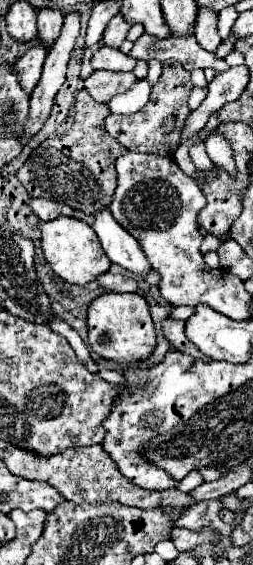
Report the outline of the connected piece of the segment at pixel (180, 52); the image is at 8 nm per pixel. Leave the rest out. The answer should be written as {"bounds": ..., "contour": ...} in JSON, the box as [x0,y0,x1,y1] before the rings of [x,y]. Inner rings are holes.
{"bounds":[130,33,214,71],"contour":[[[144,33],[132,47],[130,55],[136,59],[136,61],[152,61],[152,59],[158,59],[158,61],[168,61],[174,59],[182,63],[182,67],[186,71],[192,71],[196,67],[202,67],[204,65],[204,59],[202,57],[214,57],[212,53],[204,51],[194,35],[180,35],[180,37],[172,37],[172,39],[156,39],[148,33]]]}

